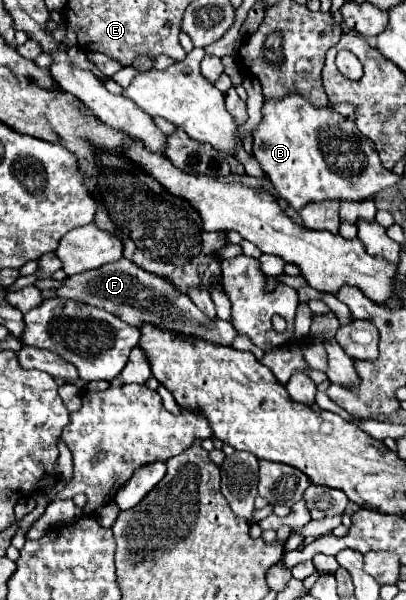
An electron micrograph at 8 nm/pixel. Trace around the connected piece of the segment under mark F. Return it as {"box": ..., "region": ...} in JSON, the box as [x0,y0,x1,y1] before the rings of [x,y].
{"box":[58,258,236,346],"region":[[[122,258],[112,264],[104,264],[102,268],[82,272],[78,276],[68,276],[64,280],[64,286],[58,288],[60,298],[80,300],[84,304],[108,310],[110,314],[122,318],[130,326],[142,326],[142,324],[154,324],[162,330],[170,330],[176,334],[202,338],[212,344],[220,346],[232,346],[236,338],[236,330],[230,322],[224,322],[220,318],[208,318],[196,304],[182,292],[174,288],[168,280],[162,280],[162,276],[146,272],[134,262]]]}

